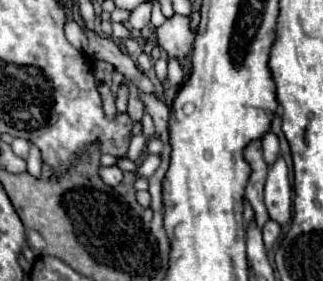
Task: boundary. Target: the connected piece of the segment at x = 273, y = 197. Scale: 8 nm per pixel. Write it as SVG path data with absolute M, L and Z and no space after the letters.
M279 158L267 174L265 182L265 206L269 218L277 224L287 224L291 220L291 184L289 170L283 158Z

